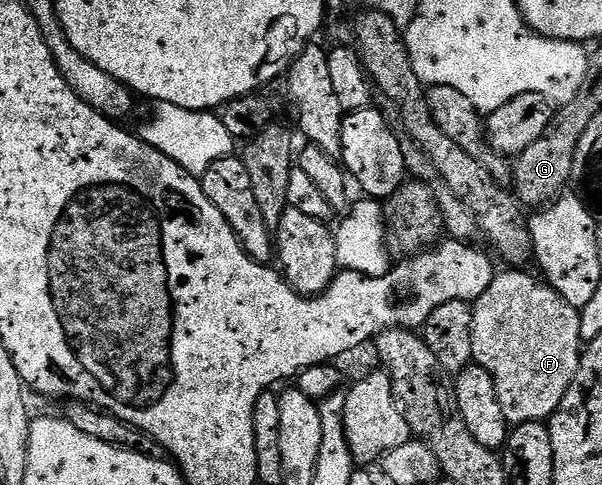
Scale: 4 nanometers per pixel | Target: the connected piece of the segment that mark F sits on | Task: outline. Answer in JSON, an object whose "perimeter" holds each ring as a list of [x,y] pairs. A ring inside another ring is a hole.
{"perimeter":[[[518,268],[507,269],[507,274],[495,273],[488,292],[472,304],[472,352],[474,362],[483,366],[496,384],[500,408],[504,408],[507,423],[542,422],[555,414],[564,400],[572,380],[582,363],[584,339],[580,330],[582,319],[579,307],[568,304],[545,281],[533,278]]]}

